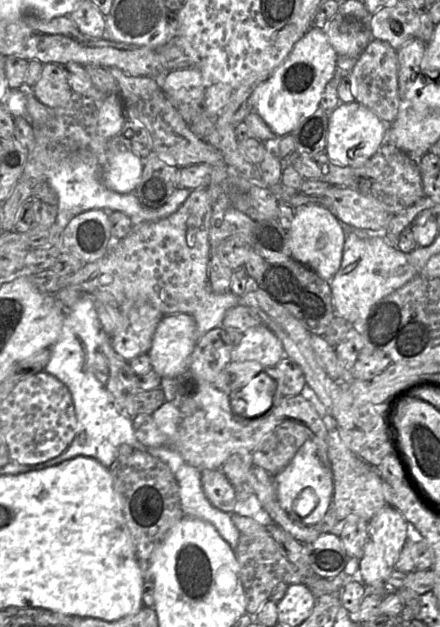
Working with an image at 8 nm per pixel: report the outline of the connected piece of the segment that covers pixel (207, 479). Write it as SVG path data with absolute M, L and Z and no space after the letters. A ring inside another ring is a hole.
M220 469L202 470L201 484L205 496L214 507L229 514L234 512L236 504L235 487Z

